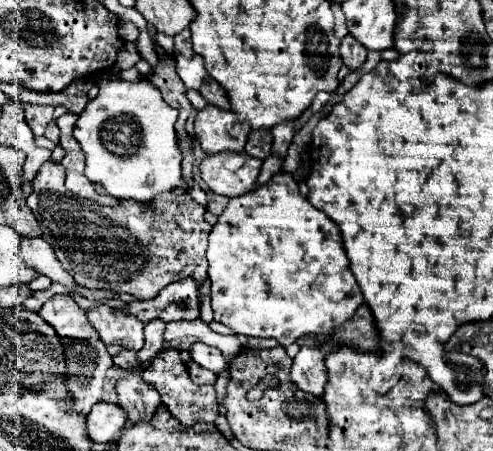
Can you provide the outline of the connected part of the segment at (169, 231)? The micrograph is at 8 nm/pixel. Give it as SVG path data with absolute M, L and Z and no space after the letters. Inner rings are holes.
M46 162L32 182L32 194L28 196L28 206L42 226L42 238L54 248L56 258L62 262L64 270L74 276L74 280L86 288L110 288L122 294L134 294L140 300L154 298L166 284L194 276L198 284L208 276L208 234L212 226L204 220L206 208L194 202L188 194L176 196L174 192L158 196L150 204L140 204L134 200L124 200L118 208L104 208L92 200L74 196L64 188L64 172L60 164ZM126 220L150 220L150 238L142 238L142 228L132 228Z

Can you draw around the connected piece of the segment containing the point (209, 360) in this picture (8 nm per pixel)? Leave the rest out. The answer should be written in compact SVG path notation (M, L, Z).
M196 342L192 348L190 348L190 356L194 362L198 362L202 368L208 368L216 374L220 374L224 368L226 368L226 358L224 354L218 350L218 348L212 348L212 346L206 346L204 342Z

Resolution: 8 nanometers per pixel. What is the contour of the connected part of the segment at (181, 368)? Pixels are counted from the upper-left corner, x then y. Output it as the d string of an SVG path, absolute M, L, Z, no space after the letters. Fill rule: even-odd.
M166 348L162 350L156 358L152 358L150 366L144 368L142 378L148 384L154 384L154 388L160 392L162 396L162 404L182 422L182 424L190 424L190 422L214 422L218 418L218 398L216 398L216 388L214 384L206 384L206 386L198 386L190 380L188 376L188 368L180 358L180 350L176 348Z

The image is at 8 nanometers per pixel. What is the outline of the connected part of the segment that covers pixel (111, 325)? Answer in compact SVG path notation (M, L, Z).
M100 304L90 308L86 316L104 344L118 344L130 350L140 350L144 346L144 322L126 314L124 308Z

